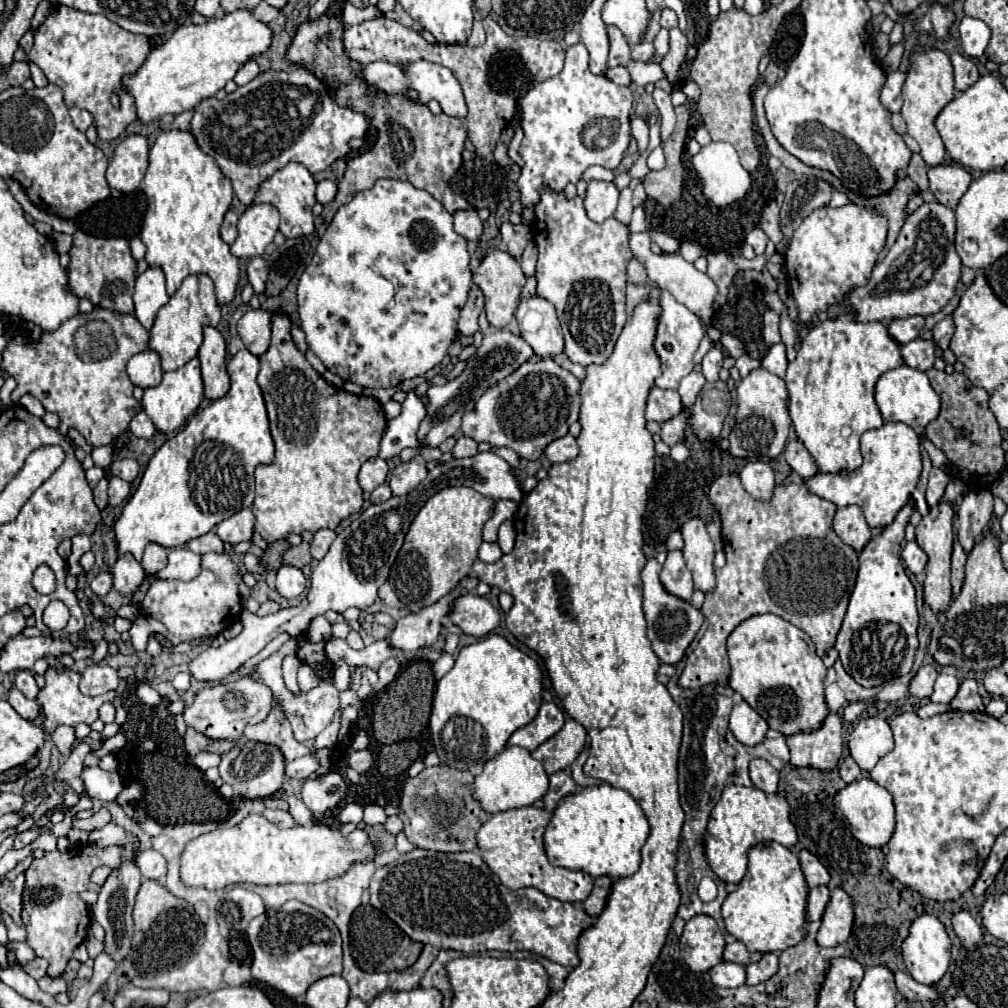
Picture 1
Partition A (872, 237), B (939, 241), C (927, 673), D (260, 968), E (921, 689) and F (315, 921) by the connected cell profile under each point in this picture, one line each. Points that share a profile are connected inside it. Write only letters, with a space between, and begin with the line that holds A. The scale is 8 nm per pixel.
A
B
C E
D F

